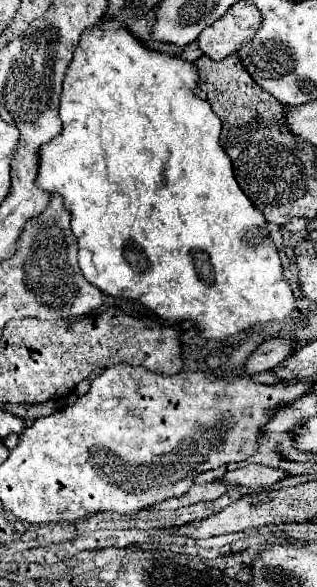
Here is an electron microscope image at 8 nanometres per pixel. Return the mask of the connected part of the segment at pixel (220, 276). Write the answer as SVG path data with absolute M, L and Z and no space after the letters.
M113 17L99 19L91 29L83 31L81 41L75 49L75 57L65 73L65 83L61 93L63 131L39 149L37 185L43 191L57 193L63 197L65 207L73 217L71 229L79 241L81 273L95 287L103 289L109 295L143 303L145 305L143 309L158 319L169 319L169 321L191 319L201 329L201 335L205 335L207 339L225 339L253 325L287 319L295 309L295 297L289 283L285 283L281 275L281 261L277 249L265 229L267 221L263 219L263 213L259 213L255 205L247 199L247 195L241 191L233 175L231 159L219 143L221 121L211 111L207 101L197 99L197 95L193 93L197 87L199 87L199 71L195 69L195 63L177 57L173 53L159 53L147 49L145 43L139 41L139 37L135 37L123 23L119 23Z

